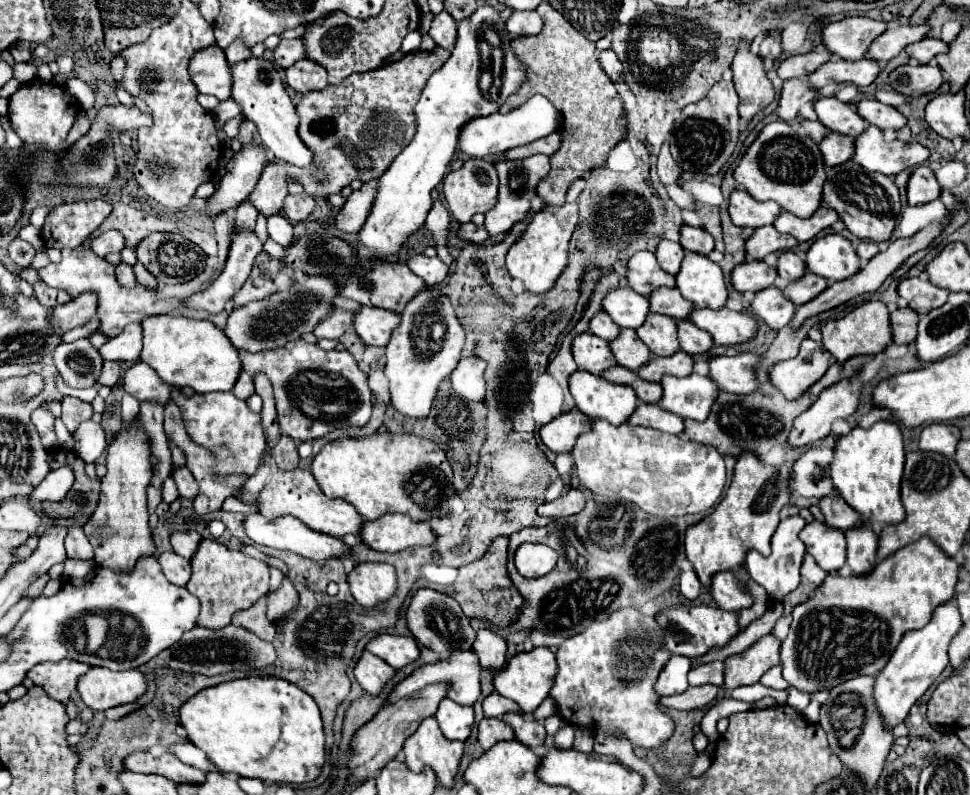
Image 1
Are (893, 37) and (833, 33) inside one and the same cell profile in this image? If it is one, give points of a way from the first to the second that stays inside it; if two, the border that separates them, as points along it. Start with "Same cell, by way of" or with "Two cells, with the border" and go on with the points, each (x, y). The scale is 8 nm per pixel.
Two cells, with the border (867, 59), (869, 49), (871, 49), (871, 45), (875, 43), (876, 38), (879, 38), (889, 27)

